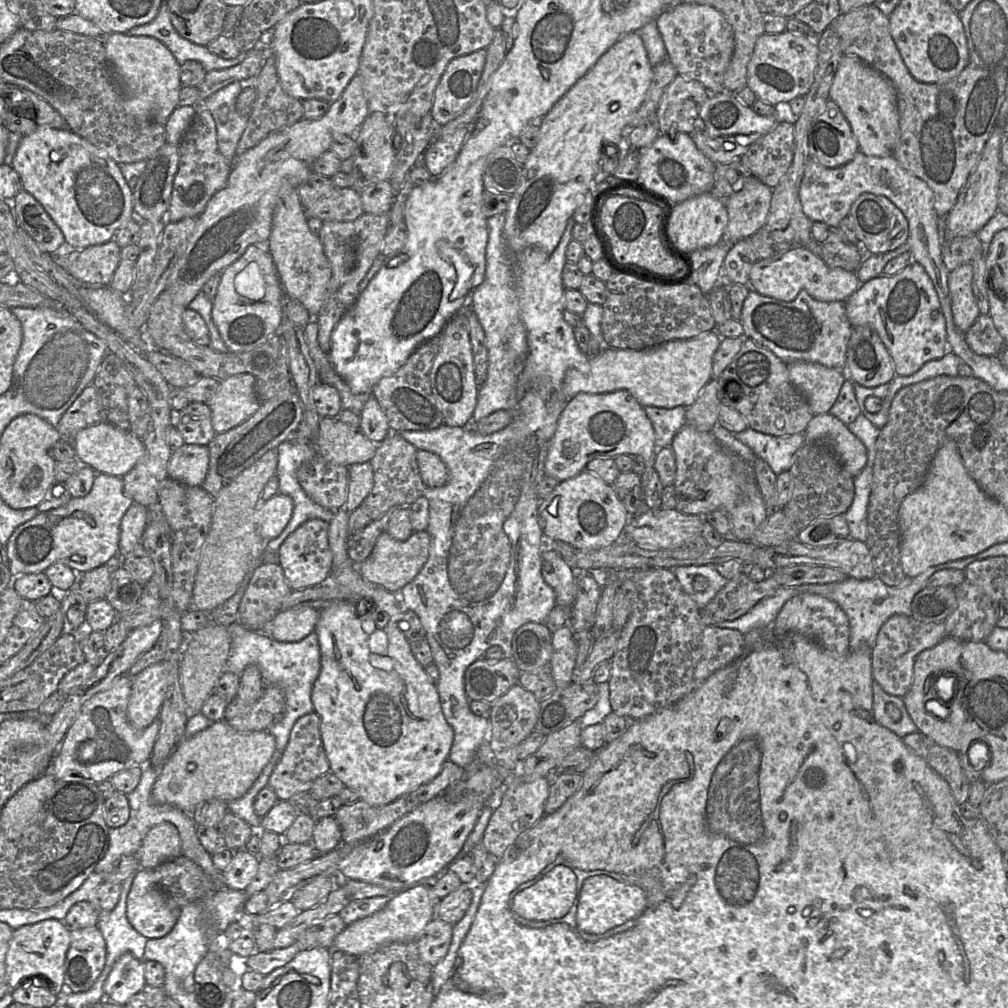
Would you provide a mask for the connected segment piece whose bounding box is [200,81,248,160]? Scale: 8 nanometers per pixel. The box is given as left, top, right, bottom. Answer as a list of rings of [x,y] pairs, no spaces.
[[[243,81],[232,82],[200,103],[214,118],[218,150],[228,160],[235,159],[237,143],[248,121],[248,115],[240,114],[235,107],[237,96],[244,86]]]

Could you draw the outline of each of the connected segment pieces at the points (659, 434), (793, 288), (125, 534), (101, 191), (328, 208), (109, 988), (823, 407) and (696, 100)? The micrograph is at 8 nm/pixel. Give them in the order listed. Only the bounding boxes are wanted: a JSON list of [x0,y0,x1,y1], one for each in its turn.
[[644,407,687,449],[749,247,860,302],[118,502,148,559],[11,127,133,248],[305,188,363,221],[103,952,146,1006],[788,361,849,416],[656,73,710,136]]

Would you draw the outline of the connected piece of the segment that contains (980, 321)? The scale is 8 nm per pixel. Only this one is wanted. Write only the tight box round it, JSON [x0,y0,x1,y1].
[964,314,1006,356]

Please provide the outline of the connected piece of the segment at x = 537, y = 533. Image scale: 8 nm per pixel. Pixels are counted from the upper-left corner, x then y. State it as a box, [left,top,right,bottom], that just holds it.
[399,213,590,768]

